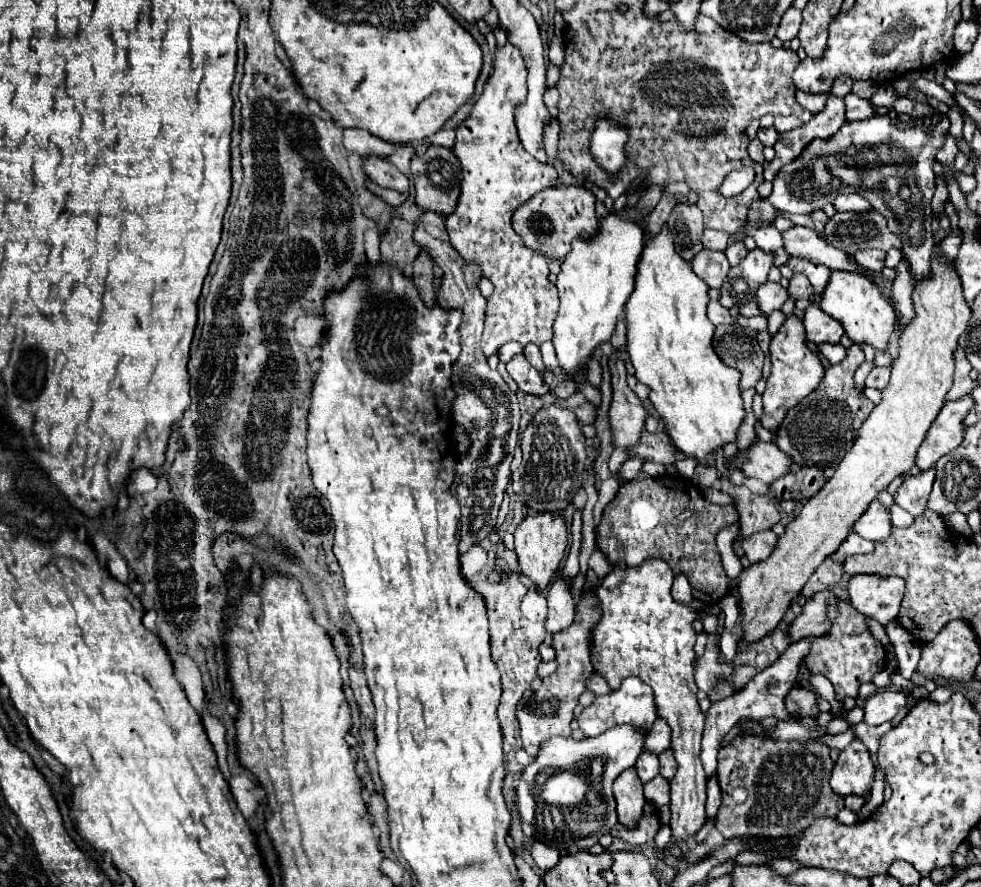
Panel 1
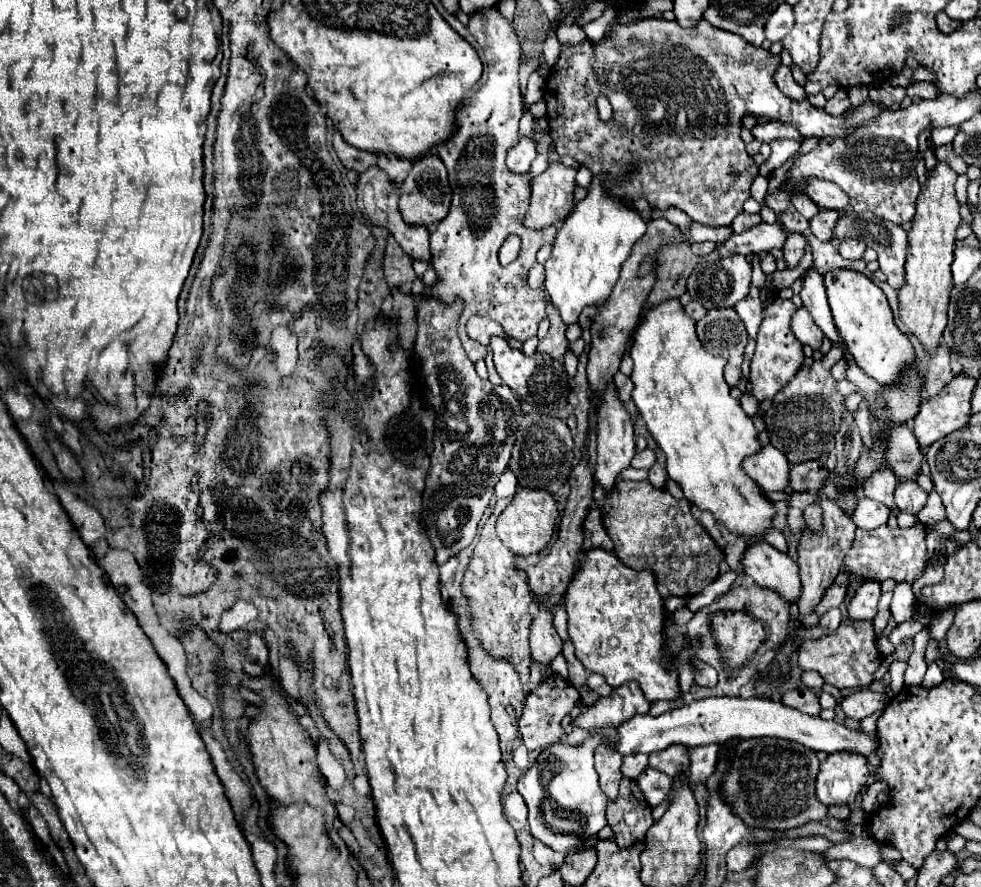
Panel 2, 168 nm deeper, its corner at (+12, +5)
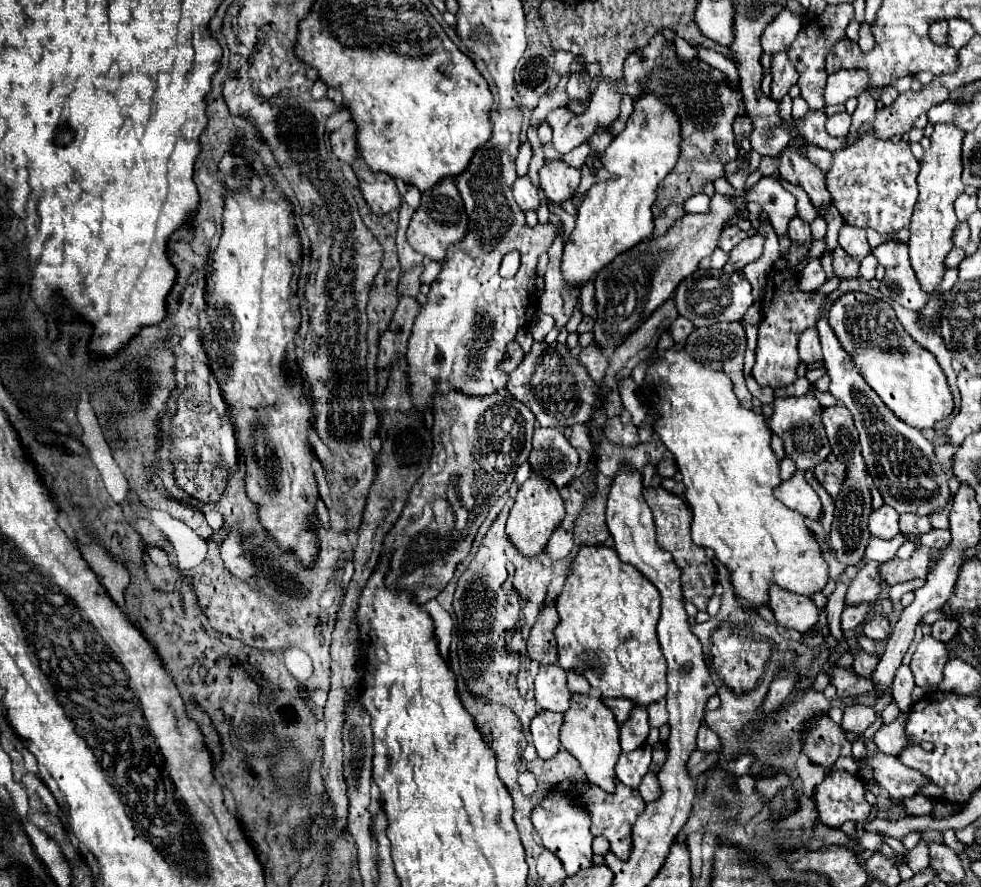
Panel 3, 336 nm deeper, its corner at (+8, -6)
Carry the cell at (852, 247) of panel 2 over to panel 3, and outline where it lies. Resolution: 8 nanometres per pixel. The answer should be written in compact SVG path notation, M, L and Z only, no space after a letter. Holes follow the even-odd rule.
M847 223L839 231L839 245L855 261L861 261L871 251L871 247L867 243L867 237L865 237L865 229L859 229L859 227L853 227L853 225L847 225Z

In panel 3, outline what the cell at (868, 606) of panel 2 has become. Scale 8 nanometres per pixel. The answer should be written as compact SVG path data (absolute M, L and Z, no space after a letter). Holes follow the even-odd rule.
M873 615L869 623L863 625L863 633L873 641L887 641L891 633L891 623L883 615Z

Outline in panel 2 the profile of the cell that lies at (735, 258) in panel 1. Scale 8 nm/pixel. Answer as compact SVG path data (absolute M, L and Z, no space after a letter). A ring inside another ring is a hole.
M781 222L775 224L757 224L741 234L731 234L727 242L721 244L719 252L721 258L727 258L731 254L753 254L753 252L769 252L773 248L783 248L787 240L787 234L783 230Z

